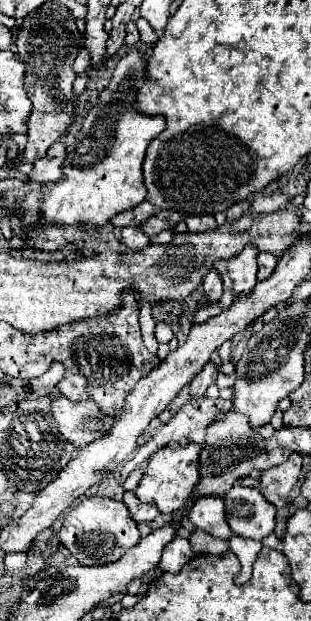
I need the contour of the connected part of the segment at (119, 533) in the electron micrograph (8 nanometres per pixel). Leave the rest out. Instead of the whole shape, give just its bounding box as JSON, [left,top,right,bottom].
[60,497,140,565]

